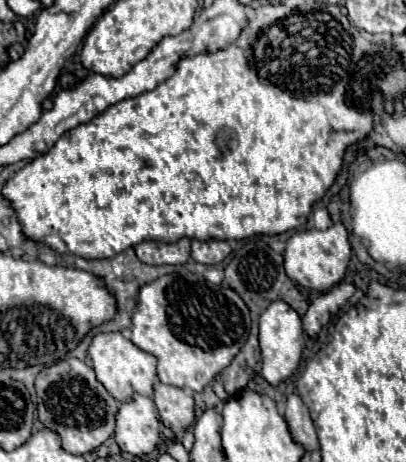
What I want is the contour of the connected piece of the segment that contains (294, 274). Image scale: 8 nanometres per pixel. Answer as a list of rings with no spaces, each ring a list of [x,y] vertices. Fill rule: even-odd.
[[[336,223],[326,231],[310,229],[310,231],[292,235],[286,243],[284,267],[286,267],[286,275],[290,275],[294,283],[316,293],[326,293],[330,291],[330,287],[338,285],[344,279],[350,263],[350,255],[352,255],[352,249],[348,241],[348,231],[342,223]]]

